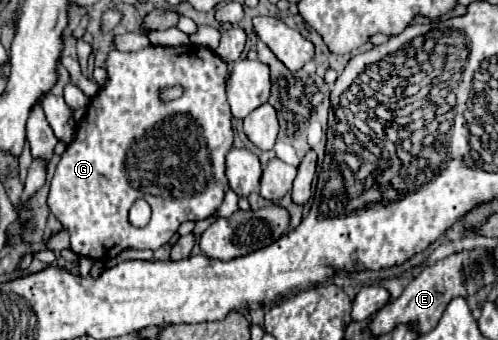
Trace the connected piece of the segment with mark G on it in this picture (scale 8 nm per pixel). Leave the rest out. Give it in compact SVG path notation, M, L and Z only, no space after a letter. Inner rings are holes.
M194 44L174 46L174 48L150 46L150 48L144 48L144 50L138 50L138 52L112 50L108 54L108 60L106 62L108 62L108 66L106 66L108 82L96 94L96 98L92 98L92 102L88 106L88 114L78 124L76 136L74 136L72 144L60 156L60 162L56 166L56 174L54 174L52 182L50 182L50 192L48 192L48 206L50 206L52 214L60 220L60 224L64 228L68 228L70 242L72 242L70 248L78 256L88 256L88 258L94 258L94 260L114 258L122 250L128 250L128 248L138 248L138 250L152 248L152 250L156 250L156 248L166 246L170 242L170 238L176 234L176 230L178 230L178 226L182 222L186 222L186 220L200 222L200 220L206 220L206 218L216 218L216 212L218 212L218 208L220 208L220 204L224 200L224 194L230 190L230 186L226 182L226 154L228 154L228 150L232 148L232 142L234 142L234 134L232 134L232 114L230 114L230 106L228 106L226 94L224 94L224 84L226 84L228 68L226 68L226 64L212 50L202 48L202 46L194 46ZM164 86L182 86L184 88L184 94L178 100L172 100L172 102L160 102L158 90L164 88ZM138 198L144 198L152 206L152 218L150 218L148 226L144 226L144 228L136 228L128 220L128 210L130 210L130 206Z

